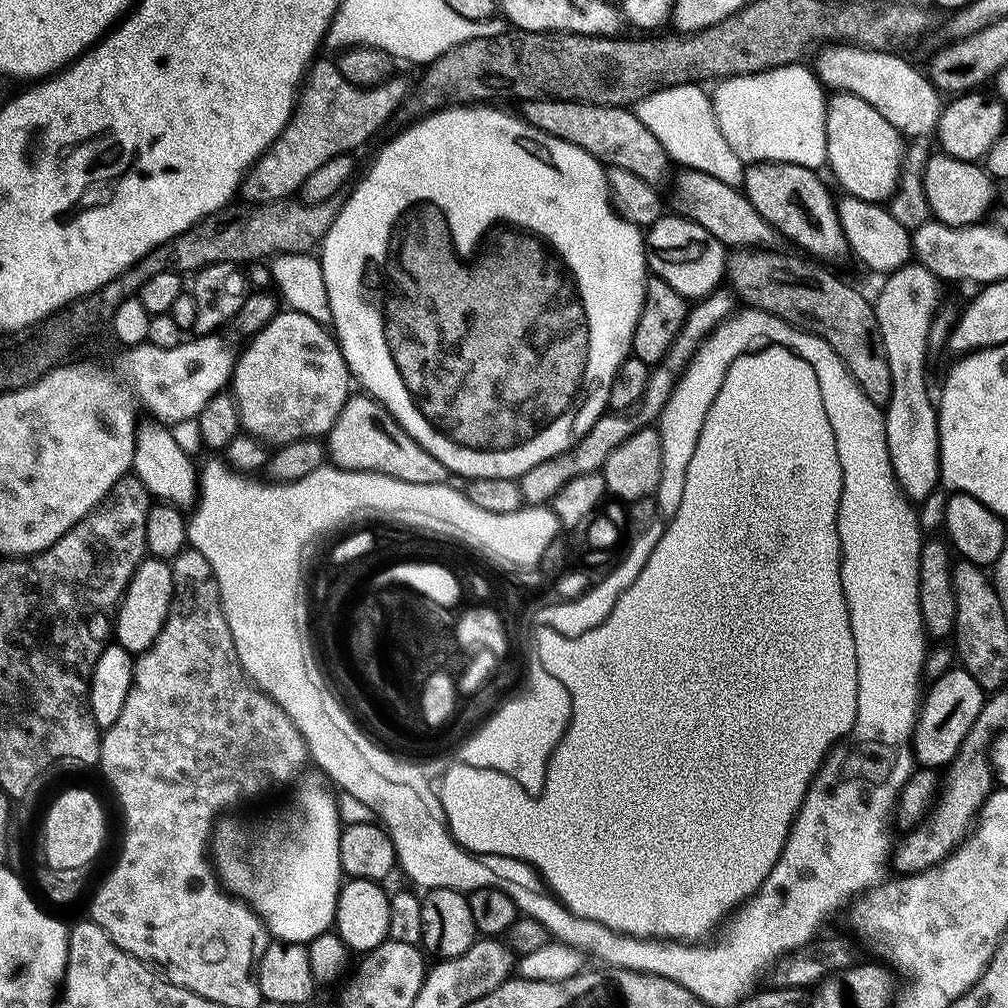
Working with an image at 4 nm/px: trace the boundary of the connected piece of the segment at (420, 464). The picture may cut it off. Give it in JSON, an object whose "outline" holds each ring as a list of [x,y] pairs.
{"outline":[[[367,393],[349,395],[337,420],[338,458],[347,470],[360,470],[388,475],[404,483],[438,485],[449,481],[448,468],[428,451],[422,450],[396,419]]]}

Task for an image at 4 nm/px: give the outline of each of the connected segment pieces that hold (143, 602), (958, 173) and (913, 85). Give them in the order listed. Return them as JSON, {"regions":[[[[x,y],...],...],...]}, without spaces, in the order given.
{"regions":[[[[145,558],[128,583],[128,589],[114,613],[114,640],[133,654],[145,652],[158,638],[164,619],[172,609],[172,565],[167,560]]],[[[937,151],[929,155],[924,175],[926,202],[932,211],[931,219],[940,224],[961,228],[979,224],[985,219],[988,211],[993,211],[992,203],[996,200],[997,181],[993,180],[977,161],[959,160]]],[[[837,43],[834,50],[836,56],[822,57],[818,67],[818,79],[825,89],[849,92],[862,98],[862,102],[870,102],[870,106],[905,137],[928,138],[935,133],[942,96],[923,71],[920,73],[910,61],[892,50],[880,51],[847,43]]]]}

